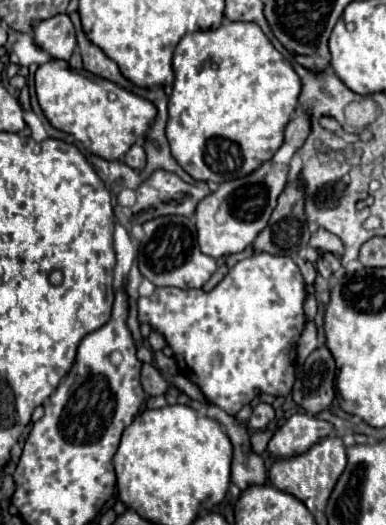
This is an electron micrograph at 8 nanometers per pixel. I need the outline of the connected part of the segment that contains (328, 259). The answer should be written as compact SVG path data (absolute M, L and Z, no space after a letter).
M332 253L322 254L316 262L317 272L324 278L331 277L340 267L340 259Z

